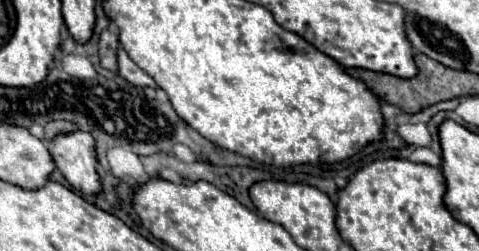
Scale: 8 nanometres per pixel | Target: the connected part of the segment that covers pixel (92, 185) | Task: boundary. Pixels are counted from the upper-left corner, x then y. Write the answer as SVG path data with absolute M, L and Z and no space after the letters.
M83 130L57 134L51 140L51 158L65 180L83 194L97 194L101 190L99 174L95 170L93 136Z

